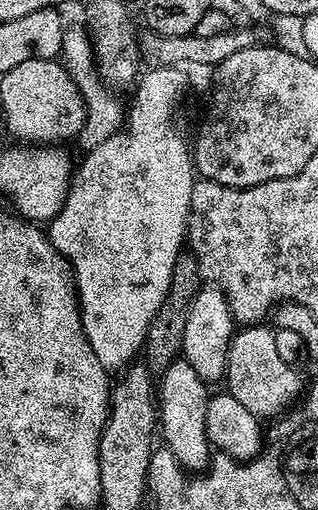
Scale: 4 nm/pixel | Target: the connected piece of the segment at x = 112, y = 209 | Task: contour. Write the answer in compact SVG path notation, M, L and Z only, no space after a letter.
M154 68L148 69L149 73L142 75L136 81L137 97L133 100L133 105L128 105L127 119L122 127L117 129L107 142L95 146L90 152L84 153L82 164L76 165L71 177L69 193L52 220L47 224L47 235L55 250L64 256L73 270L73 282L77 286L77 302L81 305L81 329L95 354L99 358L99 366L103 366L110 374L120 373L138 359L139 353L145 347L145 335L147 326L151 318L155 318L155 310L159 310L159 305L163 298L167 298L167 286L171 286L171 274L177 261L177 257L183 251L183 245L187 240L187 229L189 226L189 203L191 202L191 190L195 183L195 165L191 155L191 144L187 139L181 137L181 132L177 129L177 103L181 100L181 95L185 92L185 76L181 68Z

